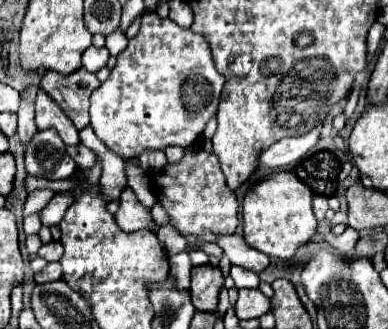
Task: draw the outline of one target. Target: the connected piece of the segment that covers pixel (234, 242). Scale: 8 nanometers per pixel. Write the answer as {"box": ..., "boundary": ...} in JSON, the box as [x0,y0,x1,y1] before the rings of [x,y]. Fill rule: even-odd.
{"box":[218,234,270,274],"boundary":[[[240,234],[220,236],[218,244],[222,246],[222,250],[228,256],[228,260],[232,262],[232,266],[242,266],[256,274],[270,266],[270,256],[264,256],[262,252],[256,252],[254,248],[250,248]]]}

